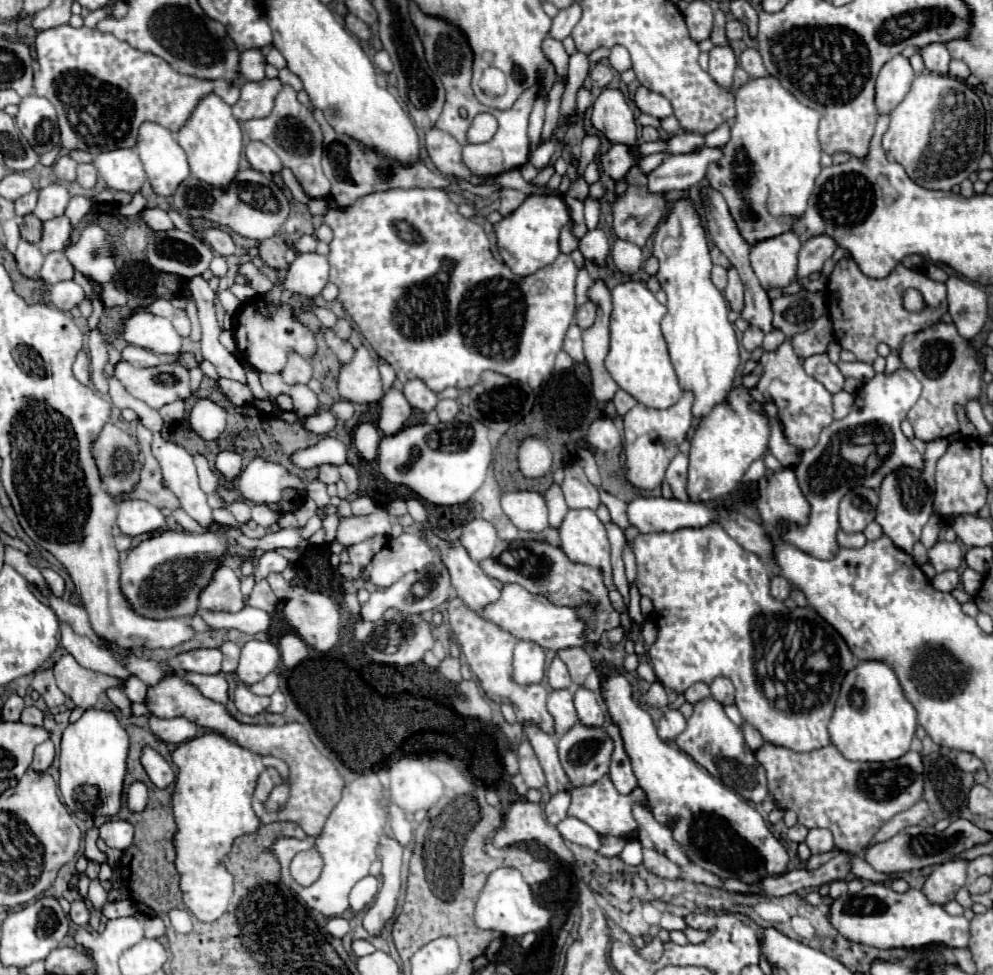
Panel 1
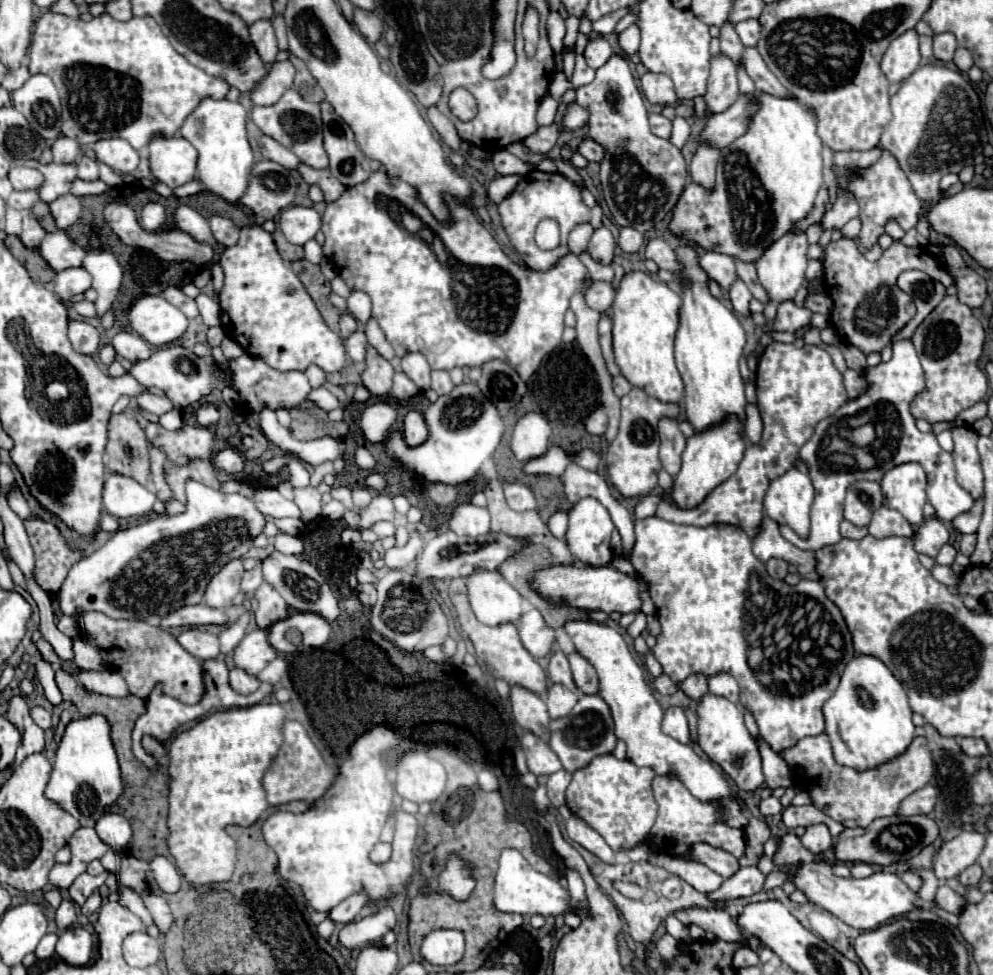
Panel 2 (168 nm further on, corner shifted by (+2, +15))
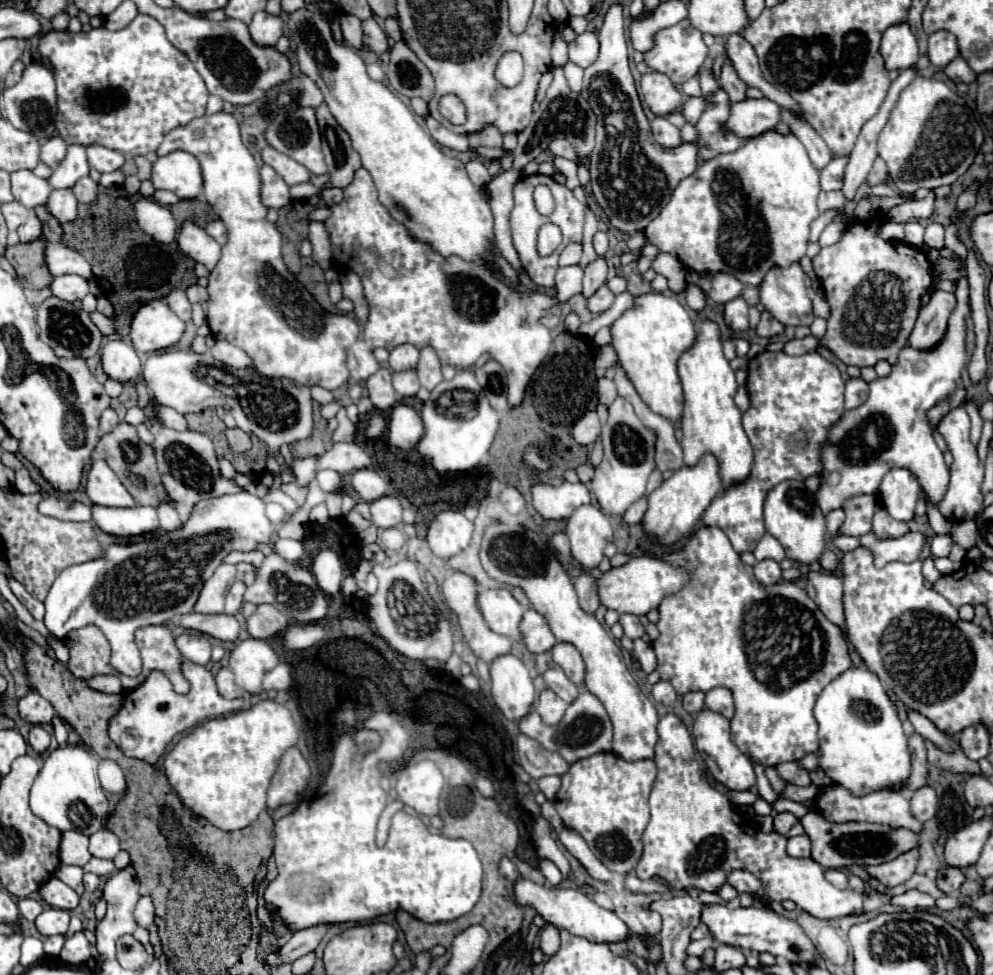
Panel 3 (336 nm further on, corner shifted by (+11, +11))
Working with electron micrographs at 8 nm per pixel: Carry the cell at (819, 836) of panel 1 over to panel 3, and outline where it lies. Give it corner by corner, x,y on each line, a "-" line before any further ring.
807,834
787,838
787,854
791,858
807,858
811,854
811,840

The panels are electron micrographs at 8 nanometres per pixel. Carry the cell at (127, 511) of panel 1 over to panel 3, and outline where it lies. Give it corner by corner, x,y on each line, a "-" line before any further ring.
95,460
93,466
89,468
85,492
93,504
113,506
113,508
135,506
133,496
127,492
127,488
121,484
117,474
109,468
105,460

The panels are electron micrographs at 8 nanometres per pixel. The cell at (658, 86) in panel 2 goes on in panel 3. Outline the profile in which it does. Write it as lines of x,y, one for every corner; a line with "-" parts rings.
651,72
641,78
641,92
651,108
653,114
657,116
667,116
683,104
683,94
681,90
661,72

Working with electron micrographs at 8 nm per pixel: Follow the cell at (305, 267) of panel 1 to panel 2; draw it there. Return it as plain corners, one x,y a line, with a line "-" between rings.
308,240
308,242
304,244
304,258
306,258
308,262
312,262
312,264
320,264
320,260
324,258
322,246
320,246
316,240

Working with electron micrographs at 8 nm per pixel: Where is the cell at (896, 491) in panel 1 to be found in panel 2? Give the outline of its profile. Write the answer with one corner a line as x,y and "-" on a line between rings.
916,462
894,466
884,474
880,484
886,506
898,510
912,526
918,526
922,522
922,508
926,504
924,468

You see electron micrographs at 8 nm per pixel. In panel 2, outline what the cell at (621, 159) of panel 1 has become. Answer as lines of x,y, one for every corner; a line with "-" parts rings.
584,140
584,142
580,144
578,152
580,152
586,160
590,160
590,162
598,162
598,164
600,164
600,162
604,160
604,156
606,156
606,148
604,148
602,144
594,142
594,140

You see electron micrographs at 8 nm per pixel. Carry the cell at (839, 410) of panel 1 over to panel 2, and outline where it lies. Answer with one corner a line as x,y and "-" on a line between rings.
846,370
842,376
844,376
844,388
846,388
850,400
856,398
856,396
860,396
868,388
868,384
866,384
866,380
864,380
864,376
860,372

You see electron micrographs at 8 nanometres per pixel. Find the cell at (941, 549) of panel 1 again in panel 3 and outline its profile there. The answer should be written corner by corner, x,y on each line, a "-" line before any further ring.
907,532
901,538
877,538
875,534
861,536
861,546
871,550
879,568
889,562
915,562
923,550
923,542
925,536
921,532

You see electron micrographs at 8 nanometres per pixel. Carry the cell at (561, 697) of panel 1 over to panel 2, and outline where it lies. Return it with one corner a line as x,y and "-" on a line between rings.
552,684
548,688
546,706
548,706
548,712
550,712
552,720
568,716
568,712
576,706
576,702
578,702
578,692
572,692
562,684

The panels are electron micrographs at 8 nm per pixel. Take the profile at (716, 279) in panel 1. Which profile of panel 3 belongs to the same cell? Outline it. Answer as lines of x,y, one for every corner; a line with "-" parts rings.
689,272
687,282
699,284
705,290
705,294
717,304
727,304
739,298
745,290
745,286
727,272
717,272
715,276
699,276
697,272

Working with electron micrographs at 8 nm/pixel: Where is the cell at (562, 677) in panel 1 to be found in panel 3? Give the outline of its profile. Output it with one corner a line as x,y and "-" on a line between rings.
551,668
543,674
547,688
551,688
559,698
563,698
567,704
571,704
579,696
579,688
565,676
561,668

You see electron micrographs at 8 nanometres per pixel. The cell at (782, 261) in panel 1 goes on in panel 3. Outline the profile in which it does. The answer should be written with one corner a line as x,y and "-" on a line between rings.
799,264
789,268
771,268
761,290
761,304
785,326
807,326
813,323
813,306
805,288
805,272

